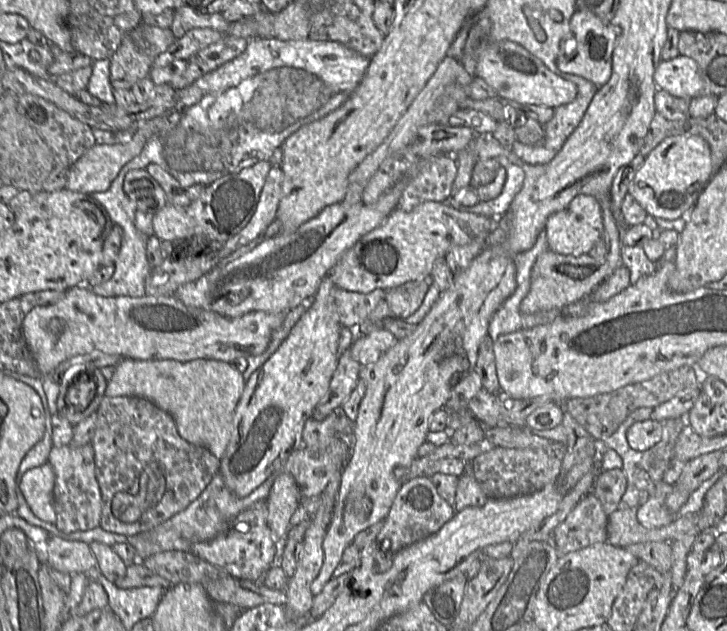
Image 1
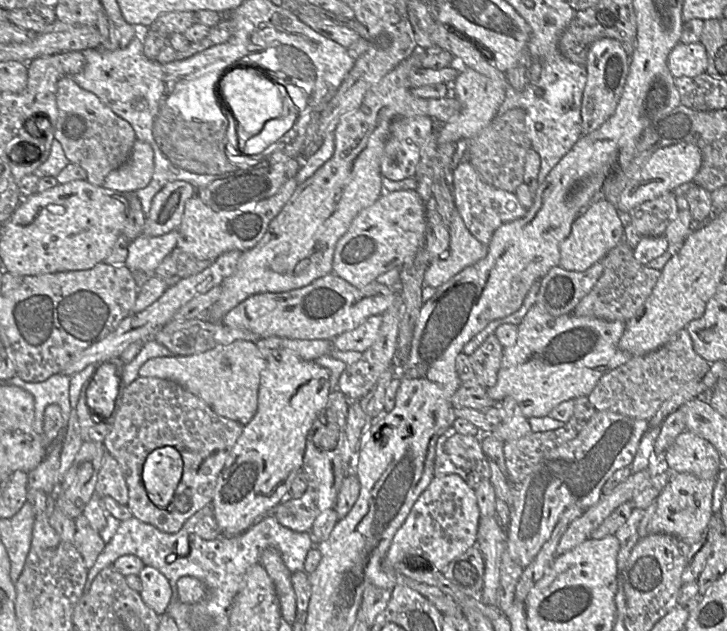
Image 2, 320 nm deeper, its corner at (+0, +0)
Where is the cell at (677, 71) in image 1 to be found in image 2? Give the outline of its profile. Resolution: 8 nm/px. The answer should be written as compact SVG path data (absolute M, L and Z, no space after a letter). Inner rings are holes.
M678 43L670 52L667 65L674 78L695 77L707 70L708 56L700 43Z

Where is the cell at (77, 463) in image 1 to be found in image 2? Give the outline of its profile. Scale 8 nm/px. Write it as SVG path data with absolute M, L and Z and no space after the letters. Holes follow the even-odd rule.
M105 453L102 459L95 485L95 495L101 498L110 496L122 505L126 505L128 502L128 487L121 468L108 453Z

